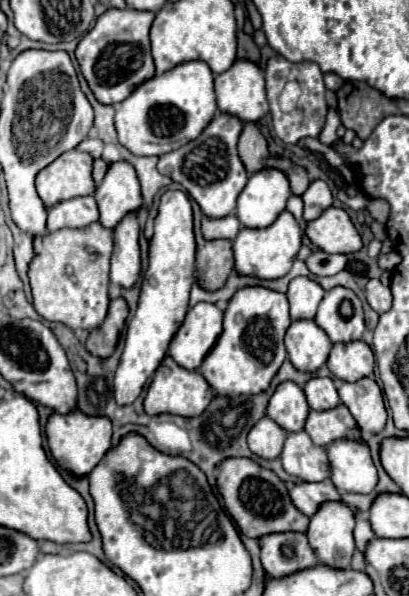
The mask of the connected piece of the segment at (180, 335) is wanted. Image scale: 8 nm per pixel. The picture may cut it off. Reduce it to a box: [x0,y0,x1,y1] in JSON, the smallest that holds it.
[168,302,222,370]

